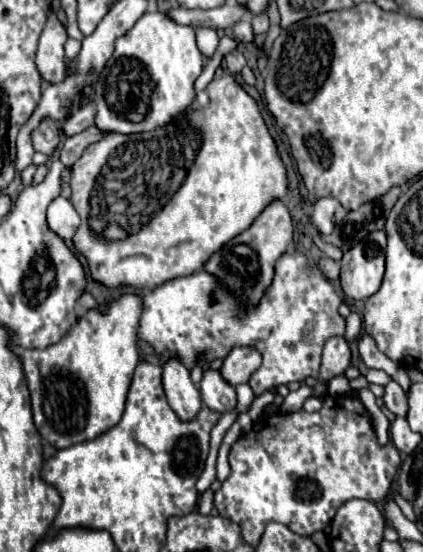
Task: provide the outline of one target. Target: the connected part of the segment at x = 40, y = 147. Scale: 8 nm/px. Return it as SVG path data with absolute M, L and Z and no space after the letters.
M43 120L43 124L31 132L31 142L37 152L51 156L59 144L59 128L51 120Z

